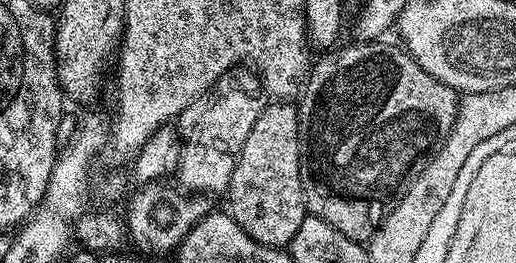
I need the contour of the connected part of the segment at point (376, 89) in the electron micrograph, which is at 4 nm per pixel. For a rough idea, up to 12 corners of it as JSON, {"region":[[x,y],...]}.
{"region":[[387,42],[313,61],[309,215],[369,242],[459,93]]}

